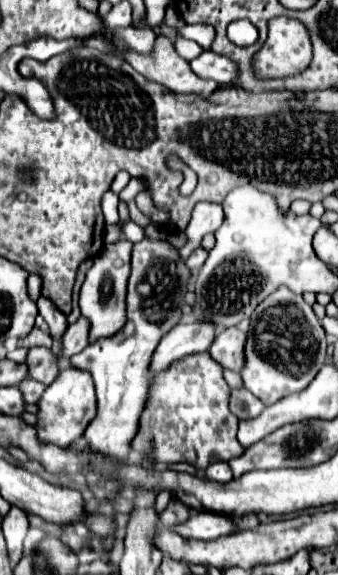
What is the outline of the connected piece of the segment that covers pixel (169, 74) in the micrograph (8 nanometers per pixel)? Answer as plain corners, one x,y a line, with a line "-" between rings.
166,38
156,40
154,52
150,56
142,56
136,50
128,48
126,60
148,80
154,80
178,94
198,94
202,98
208,98
218,86
216,82
198,78

